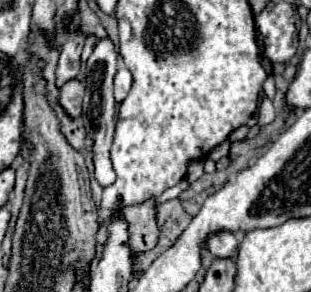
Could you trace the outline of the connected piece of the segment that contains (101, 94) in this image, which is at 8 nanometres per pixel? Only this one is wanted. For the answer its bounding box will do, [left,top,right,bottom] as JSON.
[83,38,117,188]

